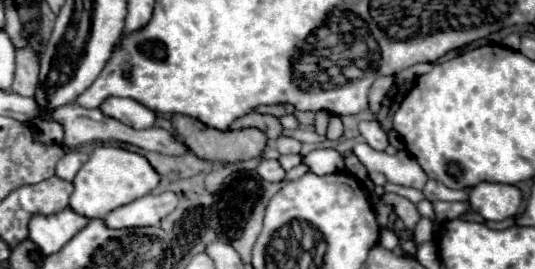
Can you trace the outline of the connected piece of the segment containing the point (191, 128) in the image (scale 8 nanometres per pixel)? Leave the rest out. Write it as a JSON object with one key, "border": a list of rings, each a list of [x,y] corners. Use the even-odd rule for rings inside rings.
{"border":[[[174,114],[172,126],[174,126],[174,134],[176,134],[176,138],[180,138],[180,142],[184,142],[196,156],[210,160],[210,162],[230,164],[230,162],[242,162],[242,160],[258,158],[268,144],[268,136],[258,128],[240,128],[240,130],[226,130],[224,132],[224,130],[210,128],[210,126],[202,124],[200,120],[184,116],[184,114]]]}

